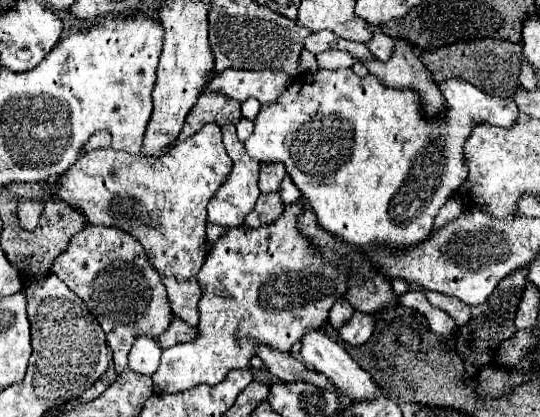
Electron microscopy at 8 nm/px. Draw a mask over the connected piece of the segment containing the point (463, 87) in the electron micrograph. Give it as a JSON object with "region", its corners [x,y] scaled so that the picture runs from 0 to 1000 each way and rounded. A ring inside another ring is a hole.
{"region":[[[633,163],[633,168],[589,168],[585,177],[556,177],[544,187],[544,197],[537,201],[537,211],[530,211],[511,245],[504,249],[489,249],[481,273],[470,288],[470,317],[467,326],[452,341],[459,374],[481,384],[481,388],[519,388],[530,403],[530,417],[541,427],[541,436],[548,441],[548,451],[559,460],[559,475],[570,484],[570,494],[585,508],[589,518],[589,542],[596,542],[604,556],[626,566],[633,580],[659,590],[659,595],[715,595],[722,604],[741,604],[752,595],[767,595],[781,580],[789,580],[800,561],[800,537],[804,523],[815,504],[815,494],[822,484],[830,484],[830,475],[848,456],[848,441],[856,441],[856,432],[863,432],[863,393],[856,384],[856,345],[867,331],[870,312],[878,297],[889,293],[904,293],[915,302],[930,302],[941,307],[956,293],[959,283],[959,254],[952,249],[948,235],[915,235],[904,230],[900,221],[893,221],[889,211],[874,206],[870,197],[856,197],[856,192],[826,192],[815,201],[815,216],[826,235],[826,273],[811,288],[781,288],[778,283],[778,230],[770,230],[770,221],[763,216],[722,216],[715,206],[707,206],[700,197],[700,187],[693,182],[678,182],[667,187],[659,182],[648,163]]]}

